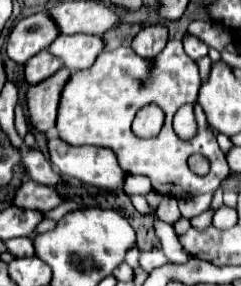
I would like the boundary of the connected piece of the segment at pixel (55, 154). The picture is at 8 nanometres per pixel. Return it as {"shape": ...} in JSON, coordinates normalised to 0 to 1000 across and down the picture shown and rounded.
{"shape":[[[220,479],[195,486],[195,528],[220,584],[237,584],[261,612],[311,619],[344,640],[427,661],[477,661],[519,626],[485,549],[452,521],[303,514],[245,479]]]}

